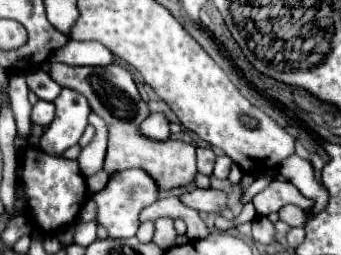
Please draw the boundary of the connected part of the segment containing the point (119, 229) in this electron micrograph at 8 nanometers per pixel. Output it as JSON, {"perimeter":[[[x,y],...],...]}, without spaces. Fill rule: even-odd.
{"perimeter":[[[126,169],[120,171],[116,175],[110,177],[108,185],[94,195],[94,201],[98,205],[98,211],[114,211],[114,219],[106,217],[106,227],[108,227],[108,237],[110,239],[126,239],[126,237],[134,237],[136,229],[140,225],[138,215],[140,211],[154,203],[158,199],[158,189],[156,183],[142,171],[142,169]]]}

